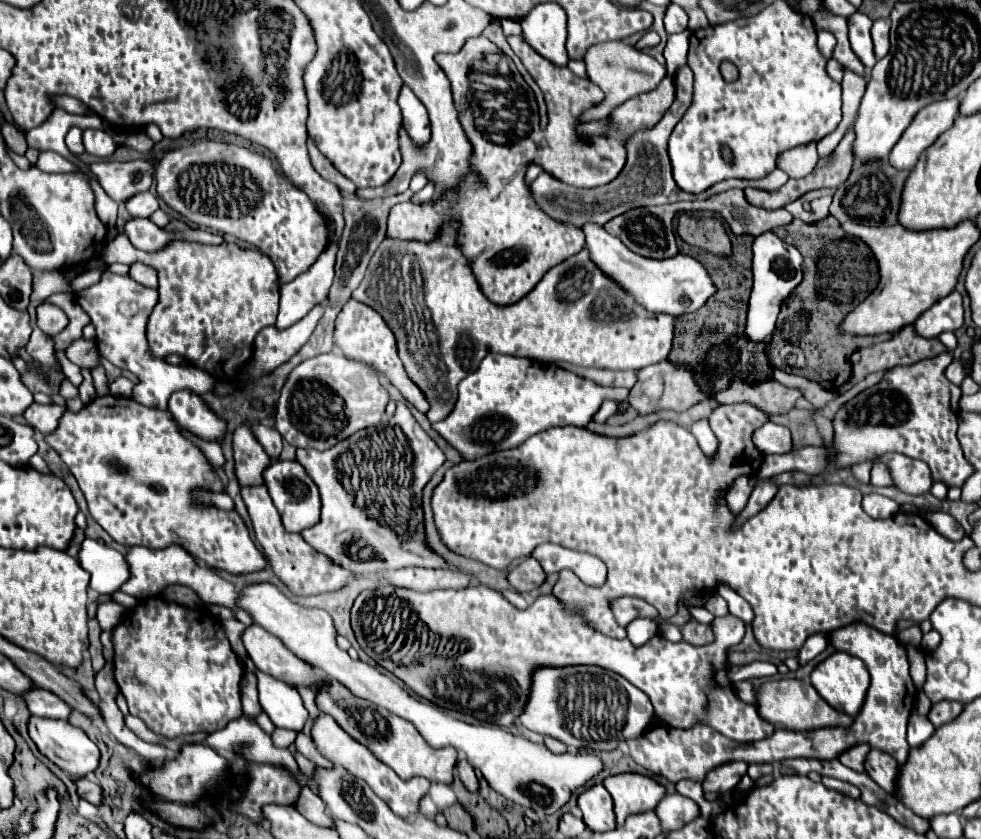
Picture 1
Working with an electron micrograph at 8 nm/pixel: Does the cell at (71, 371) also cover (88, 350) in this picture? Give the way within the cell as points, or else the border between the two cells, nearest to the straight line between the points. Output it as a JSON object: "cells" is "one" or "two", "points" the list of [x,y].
{"cells":"two","points":[[66,350],[66,355],[68,355],[69,360],[72,360],[73,364],[77,364],[78,367],[82,368]]}

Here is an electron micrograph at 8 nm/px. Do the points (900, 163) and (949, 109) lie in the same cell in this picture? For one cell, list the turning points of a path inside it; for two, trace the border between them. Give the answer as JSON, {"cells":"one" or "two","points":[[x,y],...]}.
{"cells":"one","points":[[922,143]]}

